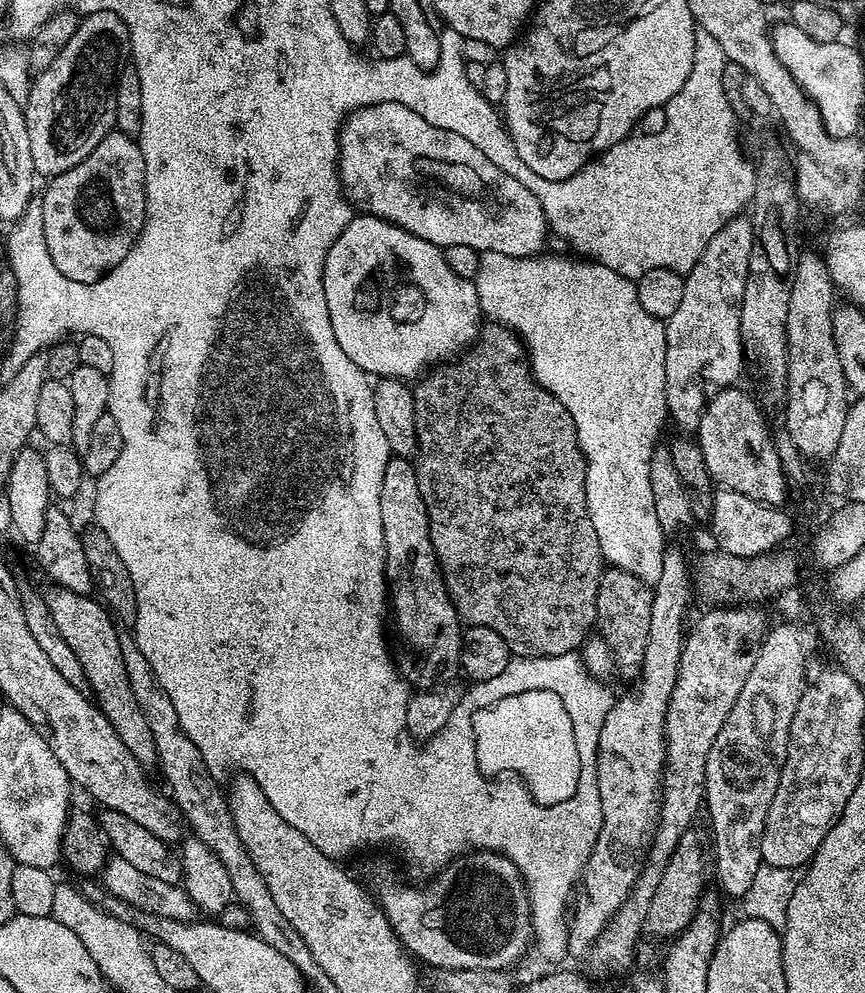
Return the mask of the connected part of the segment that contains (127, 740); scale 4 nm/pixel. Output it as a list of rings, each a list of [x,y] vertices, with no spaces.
[[[59,586],[49,589],[49,592],[43,593],[44,601],[50,614],[54,614],[54,626],[58,626],[62,638],[66,638],[66,646],[70,646],[78,662],[82,662],[82,670],[88,679],[88,688],[96,707],[110,722],[110,726],[114,726],[118,738],[122,738],[122,746],[126,746],[126,750],[134,754],[138,763],[145,766],[155,765],[157,759],[154,734],[150,734],[150,725],[146,723],[130,688],[126,676],[126,662],[122,662],[121,633],[116,632],[117,625],[113,617],[103,603],[91,595],[67,592]]]

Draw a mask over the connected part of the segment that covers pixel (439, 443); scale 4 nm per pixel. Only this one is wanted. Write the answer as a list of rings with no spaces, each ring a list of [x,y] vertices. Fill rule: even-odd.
[[[499,322],[485,323],[480,329],[476,343],[455,362],[447,366],[433,367],[415,385],[413,398],[414,422],[417,428],[418,459],[415,465],[418,490],[422,490],[422,500],[426,502],[434,550],[440,560],[440,568],[444,571],[448,593],[461,621],[468,626],[486,626],[490,630],[498,630],[498,634],[502,634],[502,638],[508,643],[513,657],[557,656],[577,651],[588,640],[596,622],[598,586],[606,561],[599,546],[599,536],[595,533],[588,513],[587,462],[578,442],[570,410],[566,410],[566,406],[562,406],[562,402],[558,402],[558,398],[550,394],[550,390],[539,384],[532,374],[531,364],[528,363],[528,349],[524,341],[511,328]]]

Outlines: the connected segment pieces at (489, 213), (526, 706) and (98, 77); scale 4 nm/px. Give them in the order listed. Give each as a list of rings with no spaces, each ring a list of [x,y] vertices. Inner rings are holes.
[[[398,102],[365,104],[340,125],[340,187],[361,213],[377,216],[440,248],[474,246],[479,252],[539,256],[550,237],[542,202],[518,178],[506,174],[462,134],[435,128],[410,106]]]
[[[530,692],[524,696],[508,695],[504,702],[494,712],[480,712],[476,718],[478,730],[478,748],[480,748],[480,762],[493,760],[496,744],[504,744],[500,752],[518,754],[512,764],[520,764],[520,756],[540,754],[540,786],[534,786],[534,792],[540,800],[546,800],[550,805],[564,802],[573,796],[574,782],[577,779],[576,750],[572,741],[572,730],[568,716],[554,694],[548,692]],[[496,732],[504,732],[500,740],[496,740]]]
[[[89,12],[74,30],[74,38],[62,46],[62,54],[58,54],[46,70],[35,73],[36,81],[22,107],[26,130],[30,134],[30,158],[41,177],[51,178],[70,170],[70,166],[78,166],[78,162],[82,162],[82,158],[86,158],[86,154],[116,128],[116,77],[129,56],[126,22],[113,12]]]

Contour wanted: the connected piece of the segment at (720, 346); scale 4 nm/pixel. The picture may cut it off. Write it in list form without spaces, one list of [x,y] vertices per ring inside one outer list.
[[[736,217],[722,226],[722,230],[718,230],[718,234],[707,243],[702,257],[685,275],[680,305],[665,321],[667,408],[671,421],[675,421],[681,431],[695,431],[710,397],[739,381],[737,378],[746,362],[741,342],[741,306],[745,284],[750,279],[749,260],[754,240],[753,226],[747,217]]]

